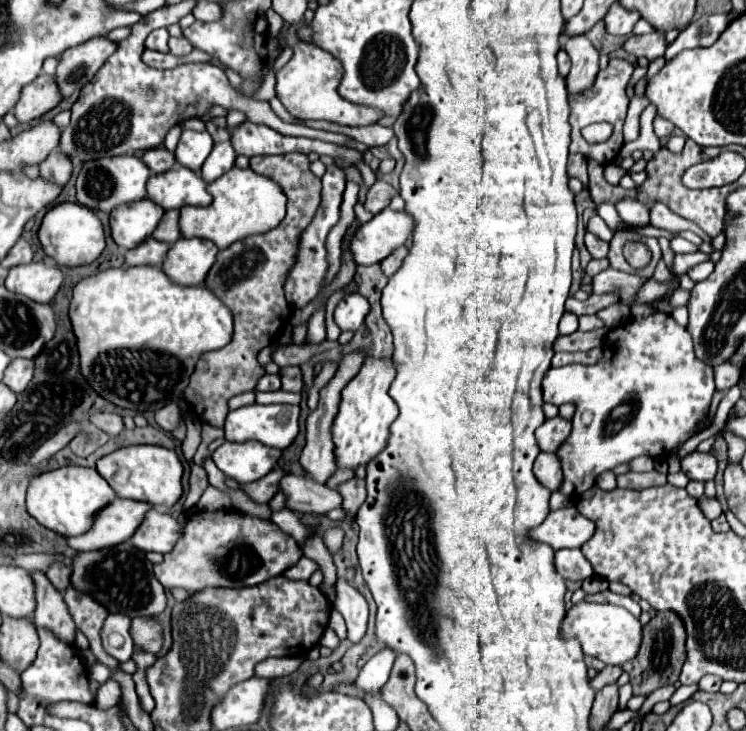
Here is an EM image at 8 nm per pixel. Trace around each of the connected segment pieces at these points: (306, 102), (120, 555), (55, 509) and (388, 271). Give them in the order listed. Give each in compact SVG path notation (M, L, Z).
M298 42L294 46L292 60L280 72L276 72L276 96L292 116L302 120L328 120L340 126L374 124L382 114L378 114L378 110L366 110L366 106L354 106L352 102L340 98L338 94L340 78L342 78L342 64L330 52L308 42Z
M122 542L118 546L92 552L78 552L72 558L70 584L78 592L92 596L110 614L126 614L130 618L154 616L164 612L166 608L164 588L152 574L152 562L148 562L144 552L132 546L130 542Z
M66 466L66 468L58 468L36 476L28 486L26 506L28 506L28 512L48 530L60 536L80 536L92 528L92 522L98 510L108 506L114 498L116 498L116 492L98 474L96 468Z
M400 246L398 250L394 250L394 254L390 254L388 258L384 258L384 260L380 262L382 272L384 272L386 276L392 276L392 274L394 274L394 272L396 272L396 270L402 266L402 262L404 262L406 254L408 254L406 246Z

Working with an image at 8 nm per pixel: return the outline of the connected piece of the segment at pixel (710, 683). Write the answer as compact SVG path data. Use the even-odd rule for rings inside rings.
M706 674L702 680L700 680L700 690L706 690L706 692L718 692L720 690L720 684L722 684L722 678L714 676L714 674Z

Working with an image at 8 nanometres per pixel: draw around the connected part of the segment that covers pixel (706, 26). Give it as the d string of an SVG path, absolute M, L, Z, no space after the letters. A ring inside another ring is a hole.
M714 14L714 16L702 16L694 22L690 22L690 26L686 26L678 38L668 46L666 50L666 60L670 60L670 56L676 56L678 52L686 50L686 48L698 48L698 46L712 46L718 36L726 30L730 18L726 14Z

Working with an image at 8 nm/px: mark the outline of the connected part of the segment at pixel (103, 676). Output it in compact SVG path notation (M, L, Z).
M98 662L92 664L88 672L90 672L90 678L94 678L96 682L102 682L102 684L110 678L110 670L106 670L106 666L102 666L102 664L98 664Z

